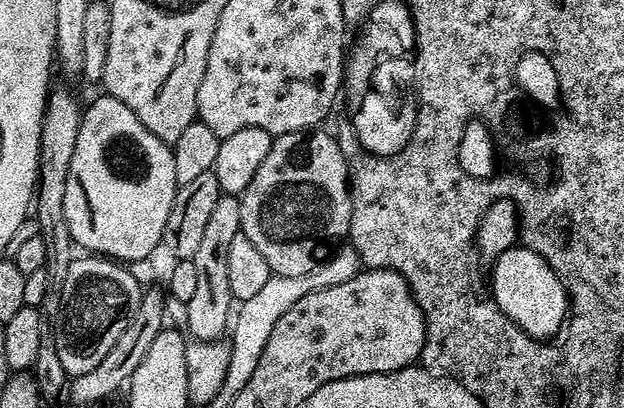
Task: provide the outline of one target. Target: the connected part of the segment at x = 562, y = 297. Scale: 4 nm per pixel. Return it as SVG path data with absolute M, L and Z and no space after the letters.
M515 244L498 255L491 268L492 300L524 334L548 340L563 329L570 308L568 293L559 276L540 254L523 244Z

